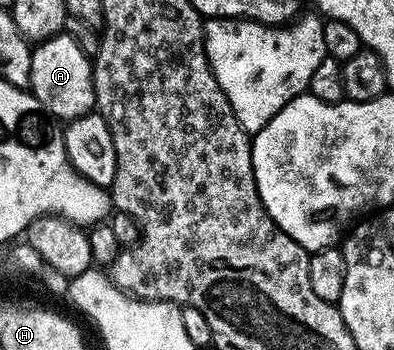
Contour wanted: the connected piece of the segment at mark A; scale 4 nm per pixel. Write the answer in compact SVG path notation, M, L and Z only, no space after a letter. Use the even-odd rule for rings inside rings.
M63 31L31 48L28 89L50 116L62 123L75 121L95 108L92 61L72 34Z

